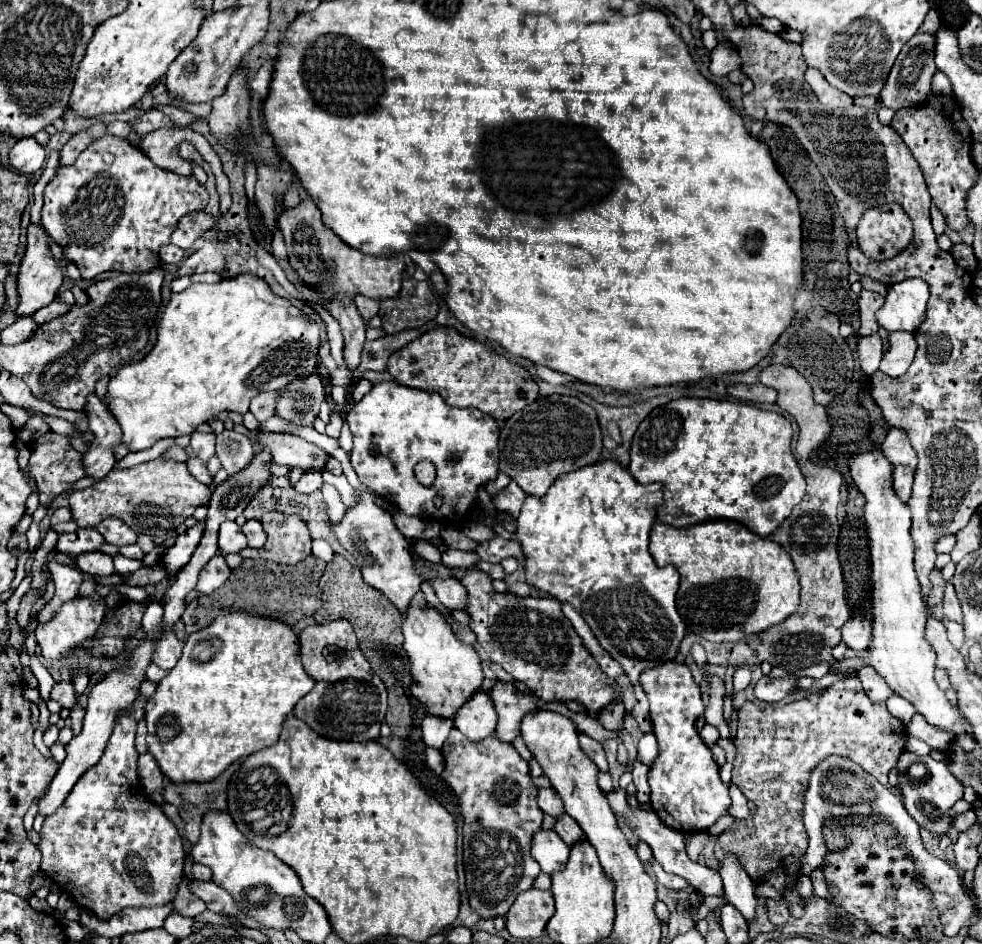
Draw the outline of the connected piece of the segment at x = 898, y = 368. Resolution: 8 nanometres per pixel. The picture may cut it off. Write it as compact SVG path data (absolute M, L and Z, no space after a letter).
M893 332L893 334L889 334L889 342L891 342L891 348L889 348L889 352L883 354L879 370L891 378L899 378L911 366L917 344L915 344L915 338L911 332Z

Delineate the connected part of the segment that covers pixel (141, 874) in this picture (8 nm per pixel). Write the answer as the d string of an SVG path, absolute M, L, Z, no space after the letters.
M131 714L117 716L113 734L107 740L107 748L101 760L77 780L63 806L45 818L39 832L41 840L37 848L43 854L41 870L67 894L71 894L81 908L101 920L109 920L113 914L127 906L163 906L173 902L179 884L179 870L183 868L185 860L179 830L159 806L151 804L139 786L139 754L135 750L135 730L137 720Z

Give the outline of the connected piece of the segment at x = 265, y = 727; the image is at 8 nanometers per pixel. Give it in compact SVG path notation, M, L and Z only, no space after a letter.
M245 612L219 614L211 626L187 638L177 668L169 670L157 684L155 694L147 698L145 722L149 754L159 764L163 776L175 784L211 782L239 758L277 744L285 718L313 686L315 680L307 676L301 664L299 638L289 626L277 620L245 616Z

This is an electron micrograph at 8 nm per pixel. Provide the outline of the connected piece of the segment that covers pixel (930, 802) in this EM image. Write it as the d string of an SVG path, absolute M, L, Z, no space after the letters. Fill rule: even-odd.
M901 752L899 760L897 760L897 772L899 772L899 788L903 792L903 806L905 810L913 816L913 820L923 826L923 828L929 828L937 834L947 834L949 828L951 828L951 816L949 816L949 810L951 806L963 798L963 784L949 772L947 764L945 762L937 762L933 760L931 756L917 756L917 754L911 754L911 752ZM915 762L921 762L927 770L927 774L923 778L909 778L907 776L907 770L911 764ZM929 808L935 808L937 810L937 818L933 820L929 816Z

